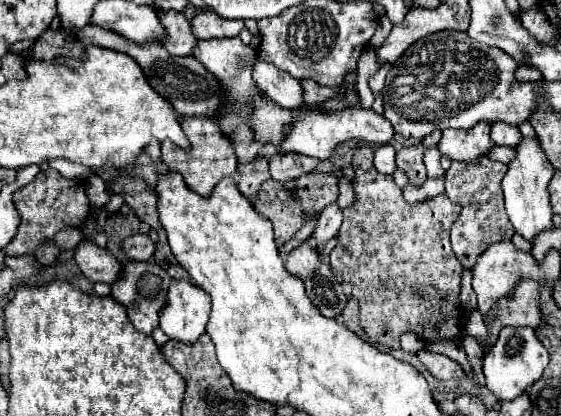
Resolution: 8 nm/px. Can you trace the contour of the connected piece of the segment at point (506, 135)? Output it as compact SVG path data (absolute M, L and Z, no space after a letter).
M494 122L492 130L490 130L490 138L496 144L506 144L506 146L518 146L518 142L522 140L522 134L518 130L518 126L506 126L504 122Z

